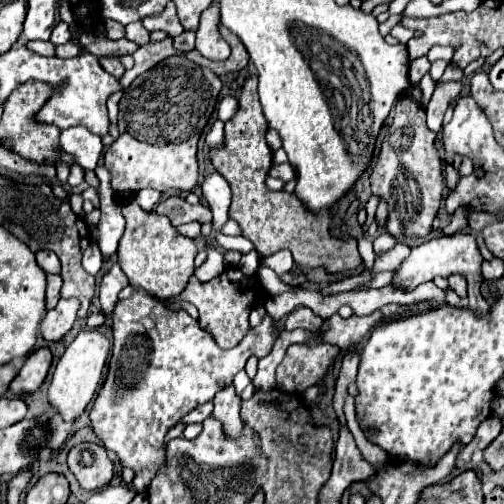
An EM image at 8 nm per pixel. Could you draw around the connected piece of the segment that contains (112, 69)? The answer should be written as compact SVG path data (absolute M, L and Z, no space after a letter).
M101 57L99 61L101 61L103 69L105 69L105 71L109 71L113 77L117 77L117 79L121 79L121 77L123 77L125 67L121 65L121 61L119 61L117 57Z

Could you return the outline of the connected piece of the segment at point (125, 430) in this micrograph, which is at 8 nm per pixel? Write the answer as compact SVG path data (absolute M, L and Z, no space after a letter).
M137 289L129 299L117 303L113 311L113 353L109 363L109 373L103 387L97 393L97 399L89 411L91 427L95 435L103 441L109 451L115 451L121 465L135 471L133 487L139 493L145 493L151 479L165 465L165 435L167 431L181 421L183 415L193 411L195 407L213 401L213 397L233 383L233 377L245 367L245 361L251 355L267 357L273 348L277 335L273 333L273 323L269 317L257 329L249 329L243 341L233 349L221 349L211 333L199 327L197 319L193 319L183 309L171 311L161 301L149 297L143 289Z

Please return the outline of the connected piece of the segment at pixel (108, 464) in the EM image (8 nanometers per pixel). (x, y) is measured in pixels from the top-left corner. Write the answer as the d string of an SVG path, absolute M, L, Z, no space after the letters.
M79 443L69 451L69 469L85 491L105 487L113 477L113 461L107 449L97 443Z

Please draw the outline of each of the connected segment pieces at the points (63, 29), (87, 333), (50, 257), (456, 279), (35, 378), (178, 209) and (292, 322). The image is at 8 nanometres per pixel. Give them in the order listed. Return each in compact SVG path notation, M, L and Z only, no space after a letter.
M59 23L55 29L53 29L53 33L51 33L51 43L53 45L61 45L61 43L67 43L69 41L69 27L67 27L67 23Z
M85 329L73 339L73 343L67 347L63 357L59 359L49 385L49 403L65 417L65 421L77 419L87 407L87 403L93 399L101 379L101 371L107 363L109 351L111 351L111 341L105 333L101 333L99 329Z
M37 251L37 263L45 273L61 273L61 263L55 253L49 251Z
M451 275L451 277L449 277L449 287L451 287L461 299L467 297L467 281L465 281L463 275Z
M47 347L37 349L33 353L29 353L29 357L25 359L23 367L19 369L17 377L11 381L9 391L15 395L27 395L27 393L35 393L41 383L45 381L49 367L51 367L51 351Z
M173 195L165 199L165 203L159 203L157 213L167 215L175 227L181 223L189 223L189 221L199 221L199 223L211 221L211 213L205 205L191 205L187 203L187 199L179 195Z
M297 307L295 311L291 311L285 319L285 329L297 329L297 327L303 327L303 329L319 329L323 323L323 319L319 315L313 313L313 309L309 307Z

